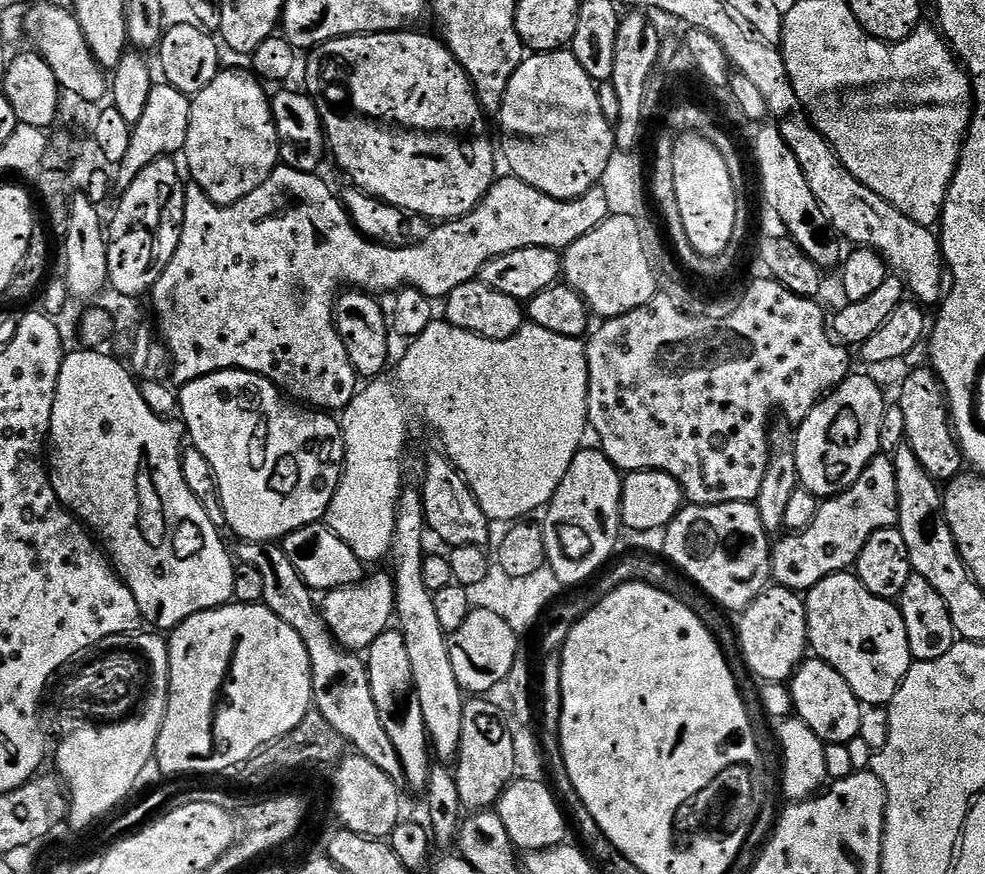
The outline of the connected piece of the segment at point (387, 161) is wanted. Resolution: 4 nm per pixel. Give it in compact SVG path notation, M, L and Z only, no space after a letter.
M405 30L402 32L367 32L364 36L343 36L337 40L331 40L325 44L319 44L316 48L311 49L307 53L308 56L308 69L305 70L304 76L308 79L308 88L306 87L307 95L311 96L312 101L316 104L316 109L320 115L320 120L324 123L324 130L326 133L326 144L332 152L336 155L336 160L340 163L340 168L349 176L351 183L359 188L361 192L366 192L370 196L377 196L379 200L384 200L387 204L393 204L395 208L403 208L405 213L416 216L429 216L432 222L447 222L456 220L460 216L470 214L470 210L474 210L482 202L482 198L490 190L490 186L495 184L498 179L498 171L496 172L496 156L498 160L498 152L492 149L492 140L488 137L488 128L484 125L484 116L486 117L485 109L480 103L480 97L476 95L476 86L468 76L468 72L463 68L460 63L454 58L452 51L447 48L447 45L442 43L435 35L423 36L422 33L416 32L420 30Z

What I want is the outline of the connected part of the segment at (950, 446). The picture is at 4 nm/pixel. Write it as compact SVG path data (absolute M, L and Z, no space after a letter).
M917 367L905 380L905 384L898 388L900 399L898 405L905 418L904 440L918 456L918 462L930 474L930 478L937 482L947 482L955 476L961 475L962 453L952 427L952 418L944 389L935 372L927 367Z

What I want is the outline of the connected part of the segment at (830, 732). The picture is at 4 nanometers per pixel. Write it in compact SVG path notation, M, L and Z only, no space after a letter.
M819 658L805 659L796 669L790 687L795 715L825 744L847 745L861 735L865 709L854 690L850 690L846 678L842 678L834 666Z

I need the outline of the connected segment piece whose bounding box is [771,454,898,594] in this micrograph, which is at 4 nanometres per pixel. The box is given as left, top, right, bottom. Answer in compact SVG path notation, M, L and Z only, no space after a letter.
M877 455L866 466L866 470L856 482L851 484L839 496L825 499L820 509L816 512L814 522L806 526L801 532L781 535L780 541L771 545L772 550L772 580L781 588L791 588L797 594L807 593L809 588L814 587L820 580L834 575L835 572L842 572L851 569L856 563L862 546L878 530L891 528L896 522L896 511L898 510L898 486L896 475L891 459L887 455Z

